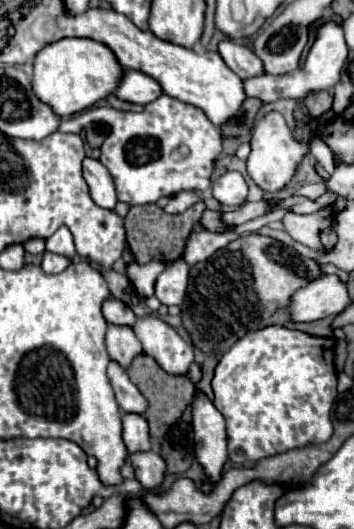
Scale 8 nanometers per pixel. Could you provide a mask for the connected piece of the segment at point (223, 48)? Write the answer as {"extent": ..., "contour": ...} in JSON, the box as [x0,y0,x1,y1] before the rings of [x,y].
{"extent":[218,39,264,79],"contour":[[[224,39],[218,47],[222,59],[226,61],[226,65],[240,77],[240,79],[252,79],[258,75],[264,75],[264,67],[262,61],[254,55],[252,49],[244,47],[244,45],[236,45],[230,39]]]}

